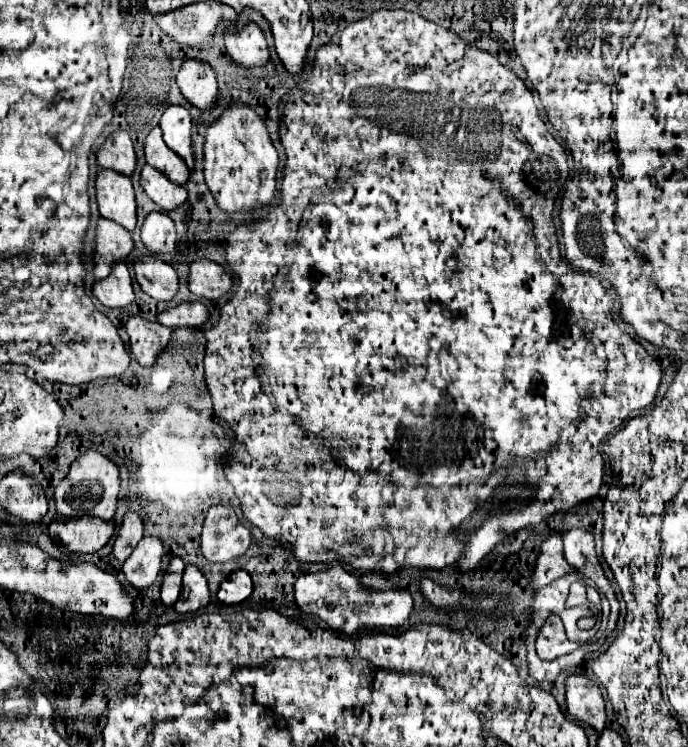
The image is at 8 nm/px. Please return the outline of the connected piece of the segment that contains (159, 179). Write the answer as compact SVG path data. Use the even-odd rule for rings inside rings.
M150 165L142 167L140 185L146 191L146 195L164 211L180 207L188 197L186 187L168 181L168 177L164 177L164 173L160 173L158 169L154 169Z

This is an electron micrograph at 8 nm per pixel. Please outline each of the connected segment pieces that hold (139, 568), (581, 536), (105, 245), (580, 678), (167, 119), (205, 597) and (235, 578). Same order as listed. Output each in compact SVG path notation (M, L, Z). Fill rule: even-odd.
M150 535L144 537L140 545L136 545L128 561L124 561L122 565L122 573L126 581L138 591L150 587L160 575L162 553L164 553L164 547L158 537L150 537Z
M572 529L564 535L564 555L568 561L572 561L572 565L576 569L580 569L598 589L604 589L606 599L610 601L610 617L608 617L608 631L612 631L616 627L616 619L618 619L618 599L616 593L608 581L608 577L604 575L604 569L598 561L596 555L596 543L594 543L594 535L586 529Z
M100 217L96 225L96 249L90 255L90 261L94 263L94 277L108 277L112 271L112 261L126 257L132 247L134 241L128 229L120 229L120 225Z
M570 675L564 685L568 715L580 723L588 723L596 731L602 731L606 727L606 709L600 687L584 675Z
M170 105L164 115L162 115L162 125L160 125L162 133L164 133L164 141L166 145L178 153L186 165L192 169L194 167L194 155L192 155L192 123L190 123L190 113L188 109L180 107L180 105Z
M188 565L184 571L184 587L178 601L174 603L174 609L178 613L196 613L208 607L208 603L210 603L210 591L206 577L200 573L198 567Z
M234 571L230 573L222 585L220 585L220 591L218 591L218 599L220 603L226 603L226 605L236 605L236 603L242 603L244 599L248 599L252 593L252 579L246 571Z

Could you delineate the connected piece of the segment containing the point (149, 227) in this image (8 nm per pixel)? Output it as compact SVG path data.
M152 211L142 225L142 243L152 251L172 251L176 247L176 229L164 211Z

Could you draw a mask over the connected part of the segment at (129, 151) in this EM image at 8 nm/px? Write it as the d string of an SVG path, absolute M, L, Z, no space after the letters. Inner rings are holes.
M116 131L112 133L96 151L96 161L98 165L106 169L114 169L124 175L132 175L136 167L136 153L132 139L126 131Z

